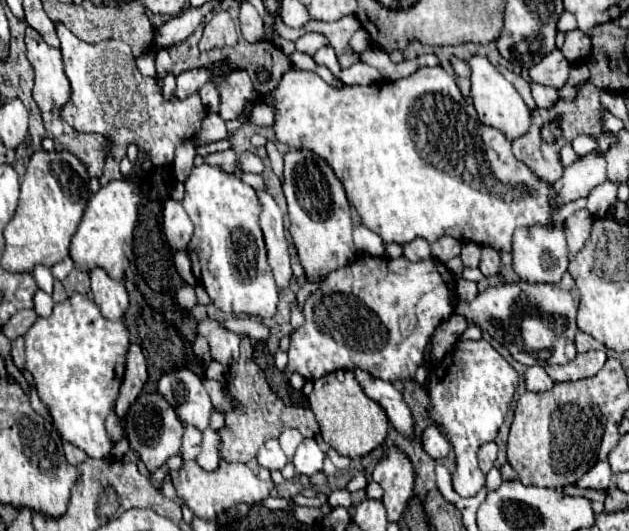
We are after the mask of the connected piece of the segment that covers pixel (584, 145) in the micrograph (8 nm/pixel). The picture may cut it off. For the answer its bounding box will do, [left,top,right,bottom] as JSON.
[572,135,598,155]

